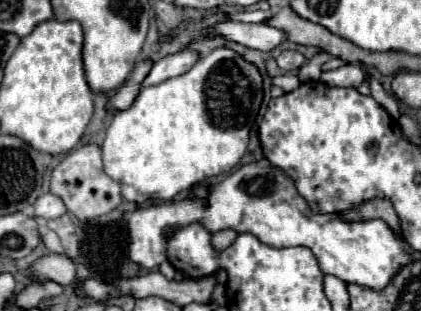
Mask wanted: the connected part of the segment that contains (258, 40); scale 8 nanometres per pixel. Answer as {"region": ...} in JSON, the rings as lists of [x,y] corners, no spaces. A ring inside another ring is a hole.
{"region":[[[233,21],[215,23],[209,29],[209,35],[221,35],[227,41],[241,43],[257,51],[271,51],[285,39],[283,31],[269,27],[265,23],[233,23]]]}

